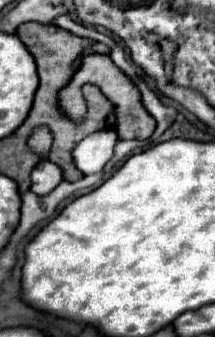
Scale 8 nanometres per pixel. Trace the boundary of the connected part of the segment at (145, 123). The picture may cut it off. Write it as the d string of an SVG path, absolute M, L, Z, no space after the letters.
M86 55L82 59L80 69L72 75L70 83L66 87L62 87L60 93L58 93L58 109L64 115L68 115L68 109L76 107L76 95L80 95L80 87L84 83L92 83L92 85L100 87L104 97L114 105L116 133L118 133L120 141L124 141L124 139L148 139L154 133L156 123L154 123L154 119L150 115L146 115L146 109L142 107L142 101L140 101L136 85L112 63L112 59L108 55Z

